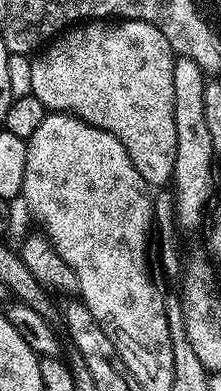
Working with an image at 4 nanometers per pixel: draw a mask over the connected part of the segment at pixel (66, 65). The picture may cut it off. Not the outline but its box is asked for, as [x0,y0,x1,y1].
[30,18,177,186]

